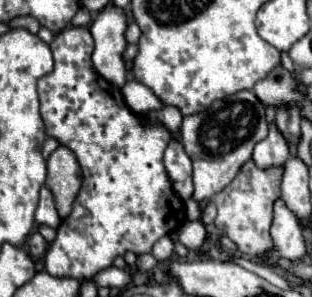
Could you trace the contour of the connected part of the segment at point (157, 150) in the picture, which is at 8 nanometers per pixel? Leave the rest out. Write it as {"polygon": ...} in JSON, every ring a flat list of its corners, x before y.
{"polygon":[[67,26,51,42,55,68,37,82,41,116,47,138,55,138,61,146,71,148,83,170,83,192,73,202,73,212,57,228,57,238,45,252,45,270,55,278,93,278,109,268,117,256,125,252,147,254,153,244,175,232,185,222,185,202,173,190,173,182,163,166,163,152,171,140,171,132,163,124,151,124,135,114,123,100,121,90,103,80,91,64,93,40,87,26]]}

